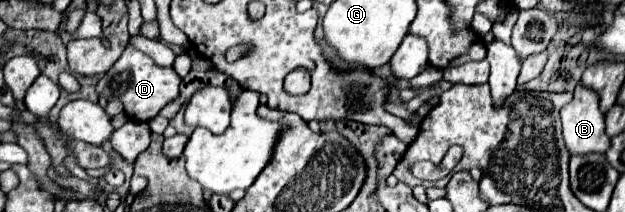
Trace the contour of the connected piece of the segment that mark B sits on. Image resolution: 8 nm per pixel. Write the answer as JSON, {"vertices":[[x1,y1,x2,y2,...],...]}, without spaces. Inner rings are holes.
{"vertices":[[581,84,575,88,573,100,561,110,563,140,571,154,607,152,609,136,605,134,605,116,599,110,597,94]]}

